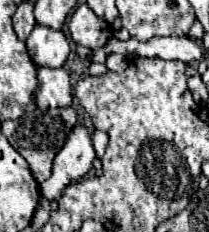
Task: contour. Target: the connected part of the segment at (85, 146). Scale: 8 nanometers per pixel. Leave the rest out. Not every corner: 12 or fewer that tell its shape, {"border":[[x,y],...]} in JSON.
{"border":[[84,126],[70,132],[54,158],[52,176],[40,184],[58,200],[68,184],[88,174],[94,154]]}

